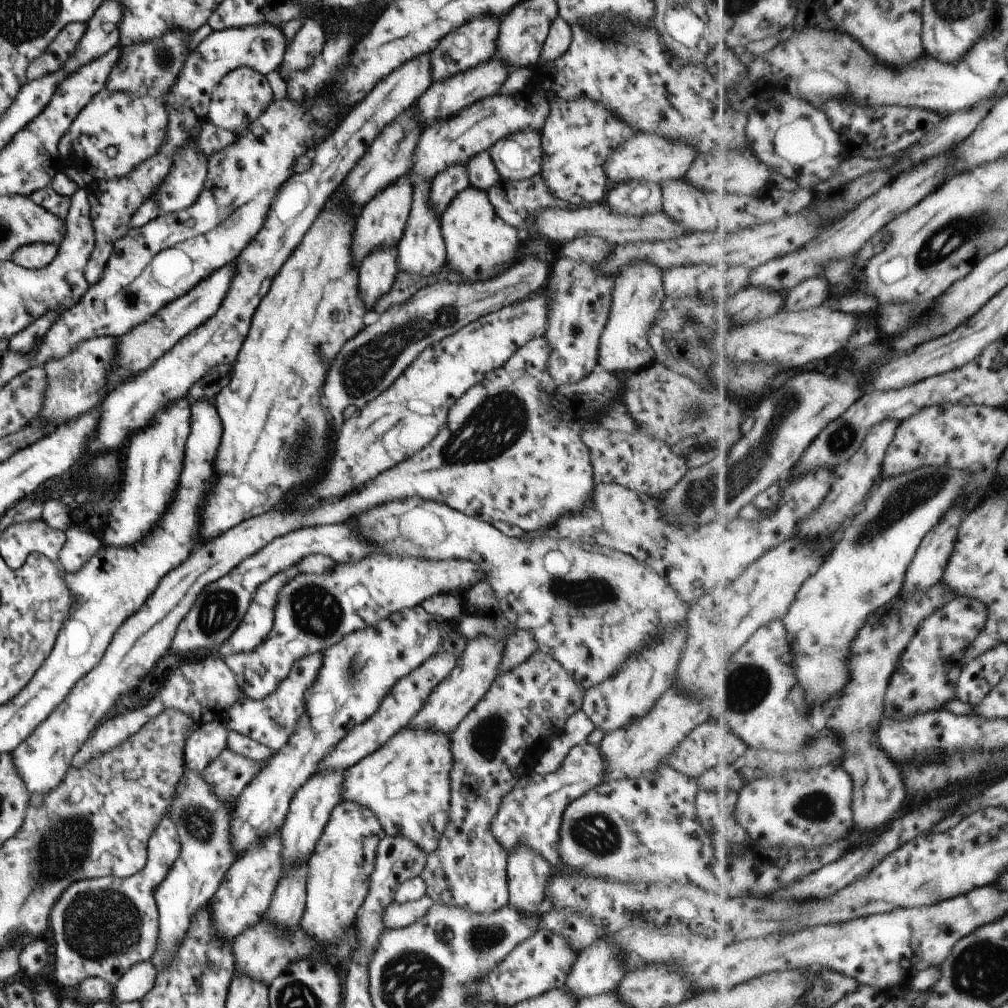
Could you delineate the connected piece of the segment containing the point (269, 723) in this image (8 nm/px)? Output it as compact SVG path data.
M318 652L292 664L288 677L278 689L263 700L242 697L227 711L226 726L251 740L270 748L273 752L280 751L294 734L298 722L306 715L305 695L313 686L323 666L323 654Z

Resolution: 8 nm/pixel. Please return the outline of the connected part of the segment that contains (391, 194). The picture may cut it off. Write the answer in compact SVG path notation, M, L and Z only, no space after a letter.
M402 176L398 182L394 182L386 190L382 190L378 196L374 196L362 208L362 214L358 216L358 224L356 224L358 228L356 228L356 234L354 234L354 248L350 248L350 252L354 256L352 264L356 268L378 246L380 248L394 248L394 246L398 246L407 223L406 220L408 220L408 214L410 214L410 204L412 204L412 186L408 182L408 178Z

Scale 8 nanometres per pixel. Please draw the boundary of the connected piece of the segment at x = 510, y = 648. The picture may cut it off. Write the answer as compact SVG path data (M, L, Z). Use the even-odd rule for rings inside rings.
M516 629L511 636L504 640L505 651L498 666L497 677L500 678L506 672L517 668L520 664L526 663L526 660L532 656L537 649L537 643L532 634L526 630Z

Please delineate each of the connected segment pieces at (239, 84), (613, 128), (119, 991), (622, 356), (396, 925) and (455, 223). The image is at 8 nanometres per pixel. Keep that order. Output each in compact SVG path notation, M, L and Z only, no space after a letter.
M239 67L229 72L214 89L211 96L207 120L218 128L224 128L235 135L248 128L262 111L273 101L272 88L266 79L266 75L252 68Z
M558 96L550 98L548 101L548 118L541 130L542 136L542 178L544 184L548 186L548 190L567 203L570 207L584 208L592 204L605 201L608 188L610 187L604 164L608 160L608 156L620 148L626 140L630 140L636 136L638 130L630 128L630 124L626 124L626 120L620 120L618 116L614 116L610 110L606 110L602 104L582 96L578 100L562 100Z
M151 960L132 966L113 986L112 999L115 1006L120 1003L142 1001L152 990L158 972Z
M634 262L618 272L612 291L610 316L598 346L598 363L606 372L632 373L655 362L654 350L648 344L648 332L664 300L662 268L656 268L650 262Z
M427 894L416 901L398 903L393 901L384 910L383 924L386 929L402 929L410 927L415 921L421 920L430 911L433 901Z
M468 186L459 192L442 212L440 222L448 266L460 272L468 283L500 276L515 264L515 259L524 257L522 246L525 236L496 214L484 190Z

